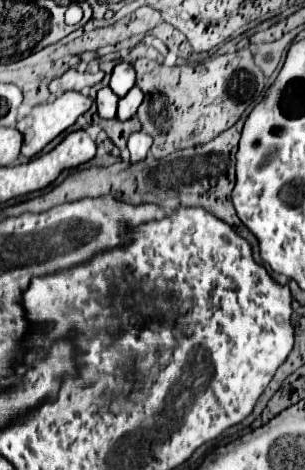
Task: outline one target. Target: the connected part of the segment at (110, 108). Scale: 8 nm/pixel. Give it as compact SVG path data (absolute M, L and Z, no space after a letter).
M103 87L103 89L97 93L99 117L103 117L103 119L115 119L117 101L119 101L119 97L117 97L109 87Z

